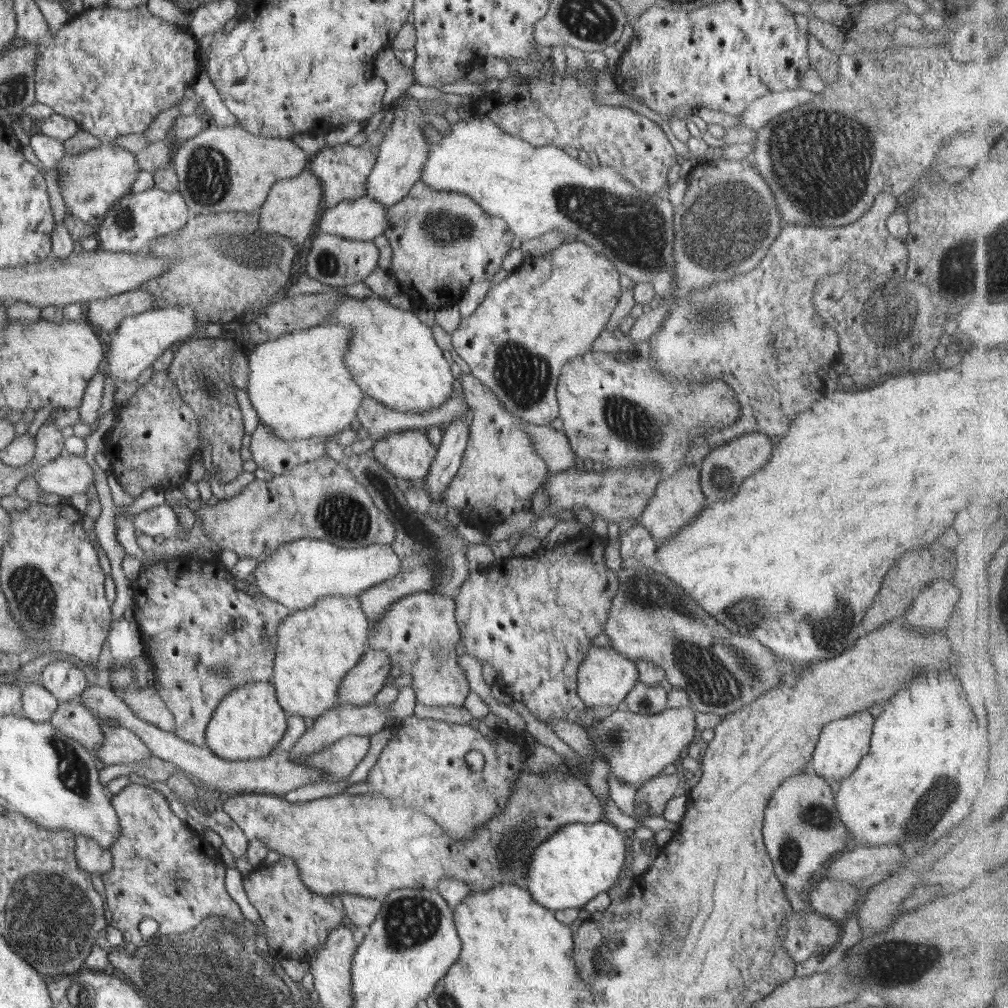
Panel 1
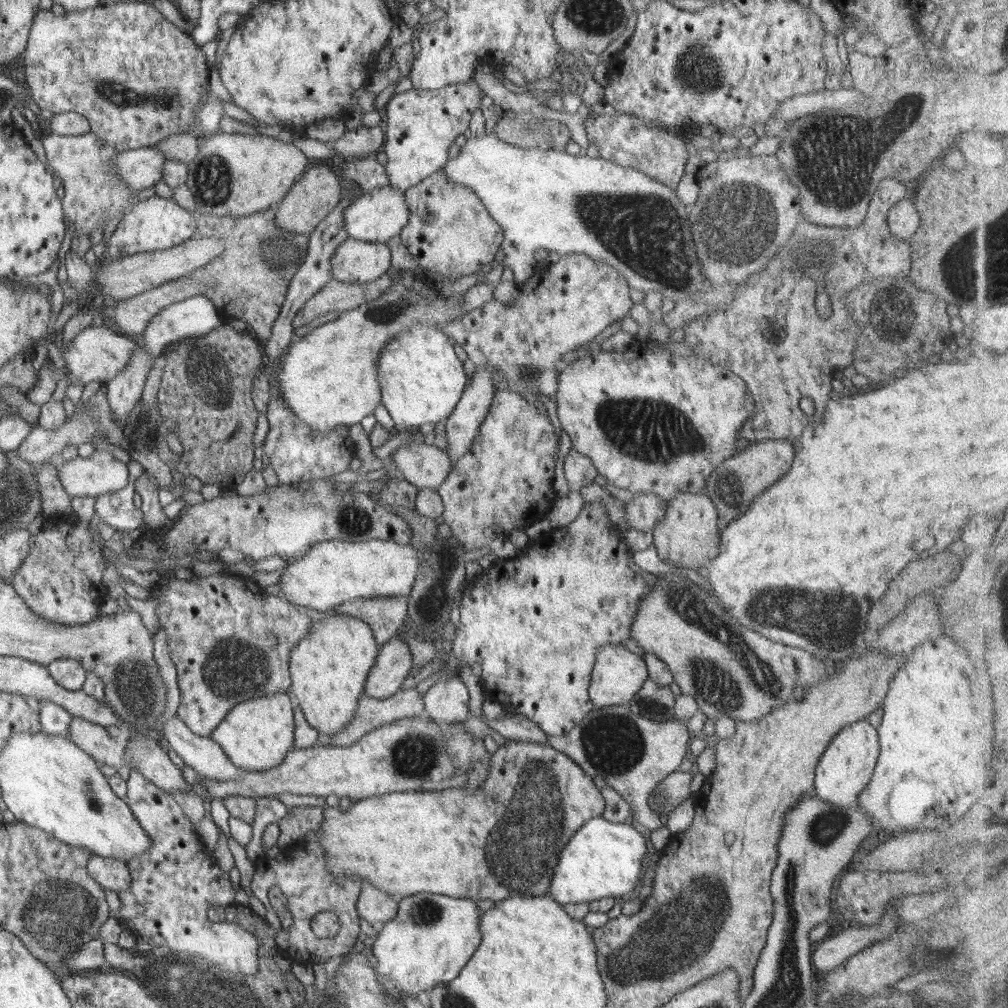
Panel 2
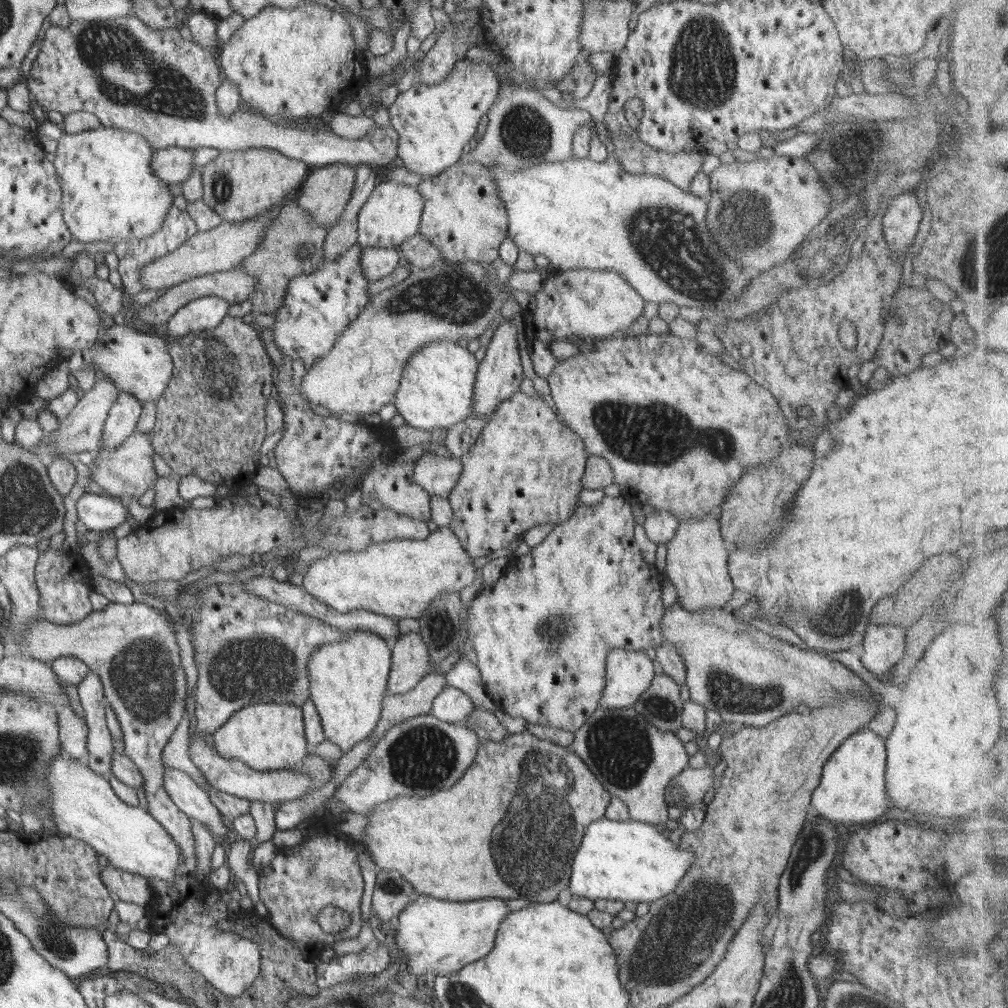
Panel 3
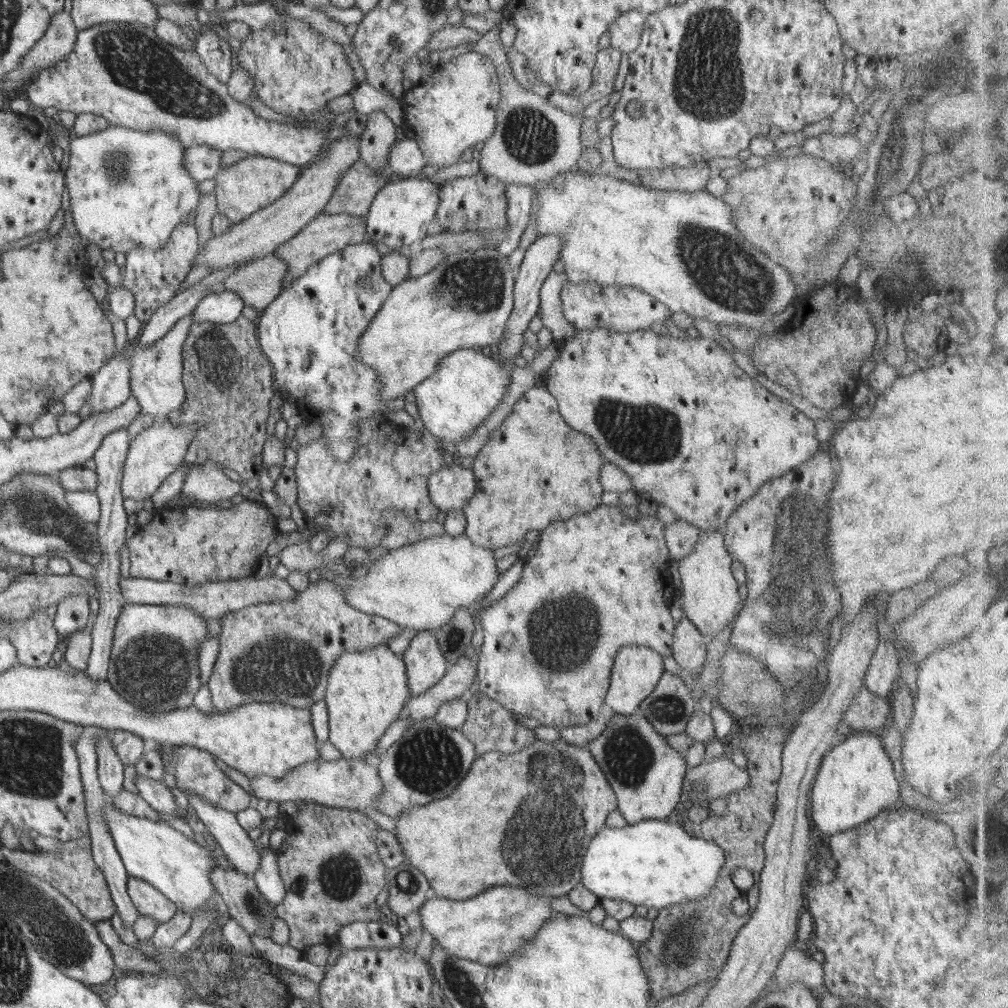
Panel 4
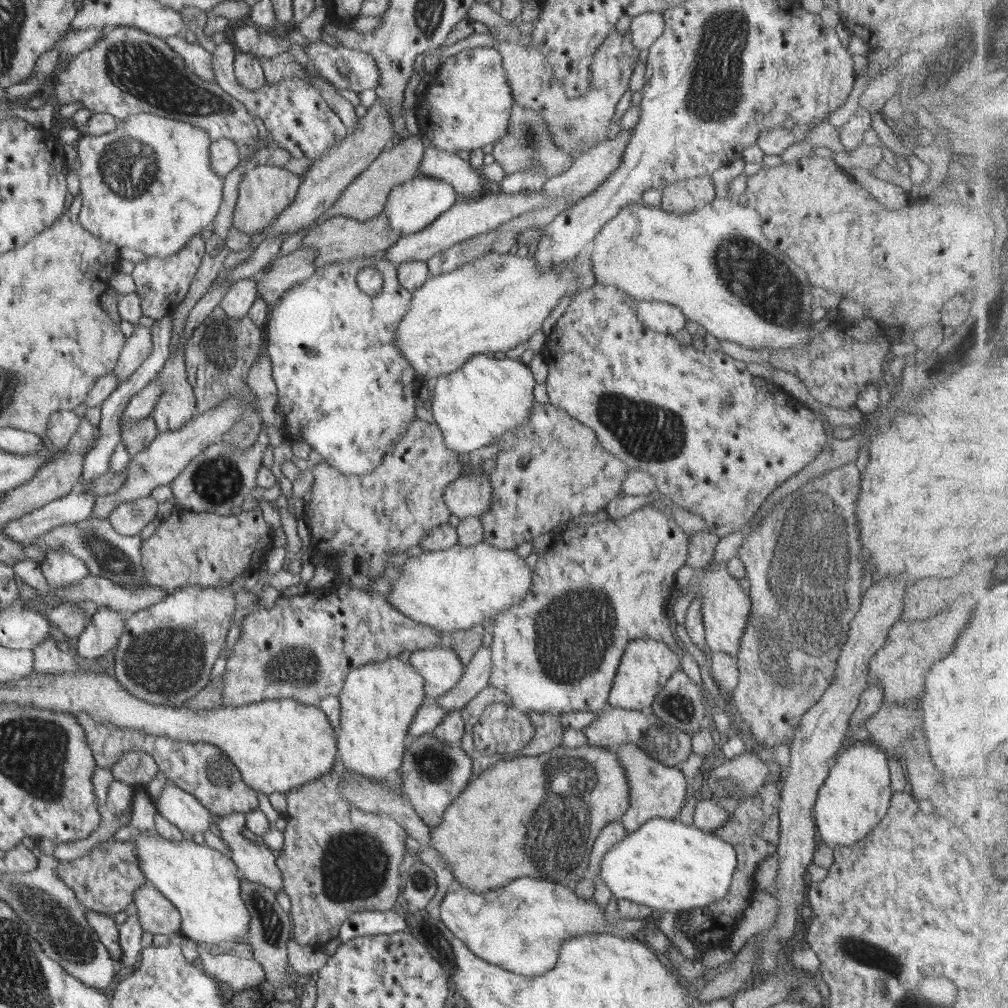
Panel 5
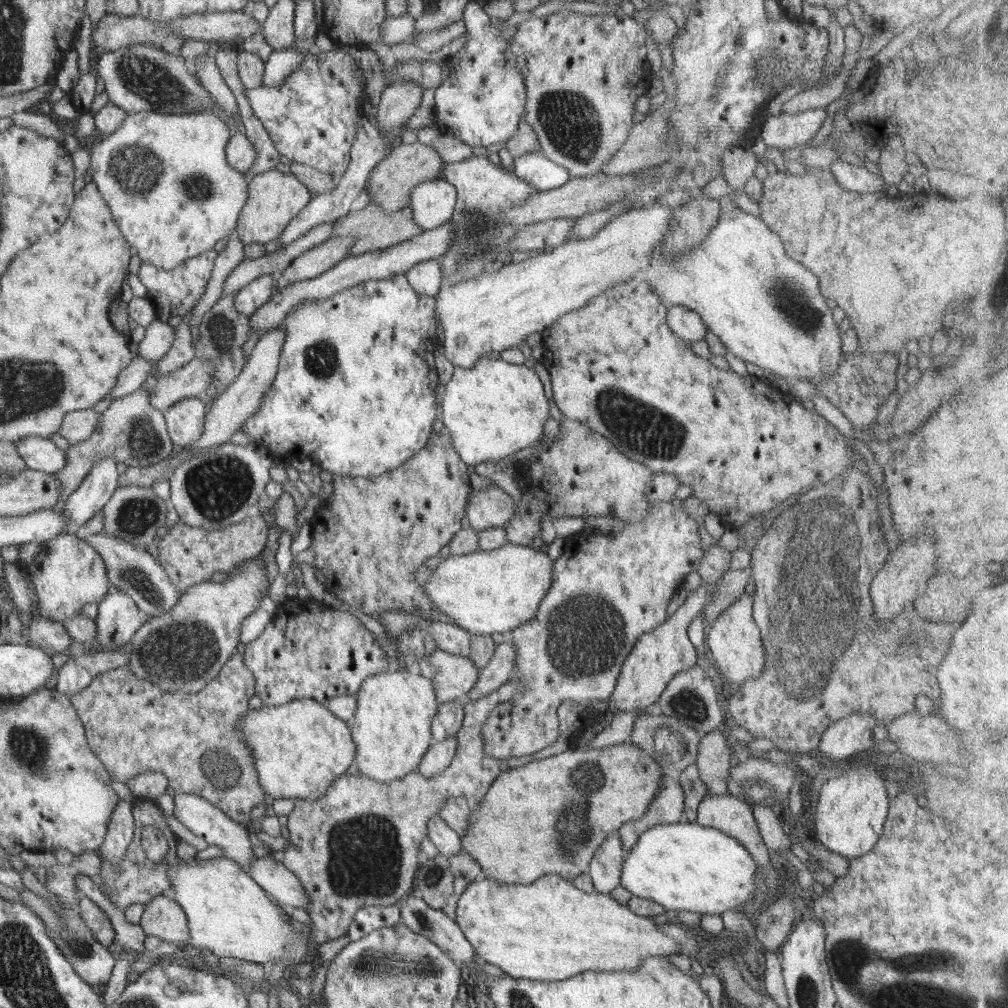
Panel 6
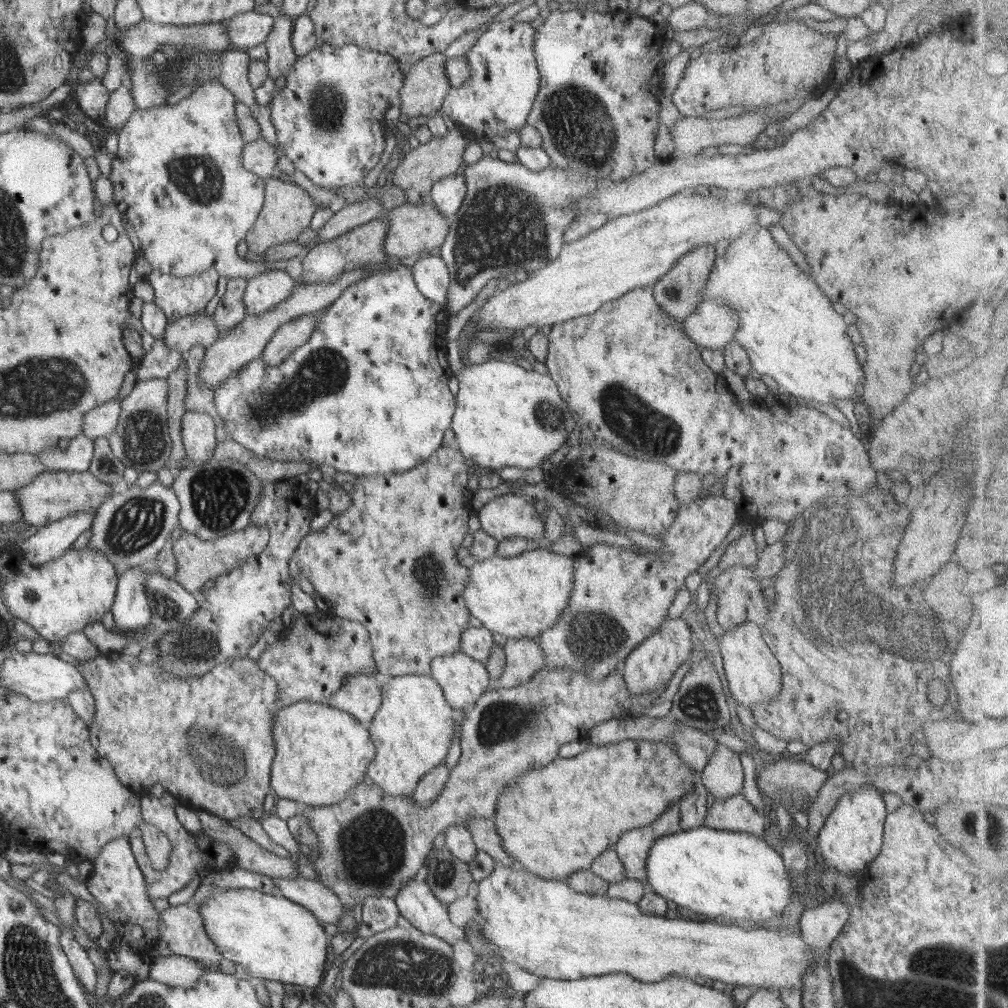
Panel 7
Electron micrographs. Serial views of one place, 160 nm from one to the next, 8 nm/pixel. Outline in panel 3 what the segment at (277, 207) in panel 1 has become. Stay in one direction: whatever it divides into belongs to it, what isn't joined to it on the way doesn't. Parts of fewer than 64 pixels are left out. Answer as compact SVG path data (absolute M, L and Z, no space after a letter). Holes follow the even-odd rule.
M335 163L332 165L323 165L322 167L314 167L306 176L304 183L300 189L300 193L296 198L296 204L308 213L313 223L330 227L337 222L344 212L356 182L357 166L350 164Z

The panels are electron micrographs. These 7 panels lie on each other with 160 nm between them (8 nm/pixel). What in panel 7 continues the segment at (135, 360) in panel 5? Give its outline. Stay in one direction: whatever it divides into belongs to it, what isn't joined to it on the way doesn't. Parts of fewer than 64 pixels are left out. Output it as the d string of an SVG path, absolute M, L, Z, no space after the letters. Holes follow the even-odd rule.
M191 315L169 323L160 340L166 342L168 348L186 353L196 345L202 345L206 350L219 338L218 328L212 316Z

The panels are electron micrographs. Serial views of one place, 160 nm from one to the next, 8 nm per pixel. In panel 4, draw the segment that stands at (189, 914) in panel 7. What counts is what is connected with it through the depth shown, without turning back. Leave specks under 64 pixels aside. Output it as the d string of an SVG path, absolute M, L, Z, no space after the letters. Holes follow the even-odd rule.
M129 877L127 890L138 913L154 919L158 924L170 921L178 911L174 902L146 881Z

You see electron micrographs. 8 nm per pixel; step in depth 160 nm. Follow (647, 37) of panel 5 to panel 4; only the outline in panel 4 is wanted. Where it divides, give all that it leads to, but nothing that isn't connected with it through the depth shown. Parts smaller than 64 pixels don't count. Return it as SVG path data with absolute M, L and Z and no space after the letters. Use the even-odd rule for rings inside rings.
M638 9L619 13L618 18L609 24L610 47L617 48L624 53L632 52L641 41L643 26L648 12Z

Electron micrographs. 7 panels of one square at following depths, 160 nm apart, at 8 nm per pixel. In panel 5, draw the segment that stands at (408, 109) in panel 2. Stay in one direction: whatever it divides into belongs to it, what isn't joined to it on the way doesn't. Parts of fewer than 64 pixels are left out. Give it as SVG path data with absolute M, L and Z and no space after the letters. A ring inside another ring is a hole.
M493 47L466 48L454 56L448 57L436 72L436 80L424 94L417 98L416 110L420 128L426 136L433 139L433 144L440 151L460 154L482 148L486 144L495 144L505 134L510 122L514 98L508 82L502 55Z

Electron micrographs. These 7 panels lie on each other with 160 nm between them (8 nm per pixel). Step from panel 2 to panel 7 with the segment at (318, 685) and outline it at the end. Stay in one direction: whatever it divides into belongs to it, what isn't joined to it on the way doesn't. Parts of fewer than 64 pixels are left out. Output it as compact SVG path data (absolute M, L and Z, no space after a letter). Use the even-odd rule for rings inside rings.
M431 675L394 676L381 691L381 706L367 727L376 751L366 775L388 795L412 797L422 776L447 758L458 710L448 704L442 687Z

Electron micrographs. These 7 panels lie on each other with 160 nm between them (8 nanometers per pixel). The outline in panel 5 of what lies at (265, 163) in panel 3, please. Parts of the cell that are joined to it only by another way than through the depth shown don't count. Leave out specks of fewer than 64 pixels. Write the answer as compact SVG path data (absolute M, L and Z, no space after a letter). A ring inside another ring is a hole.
M264 165L252 166L245 170L239 184L239 195L234 209L233 226L247 235L259 234L296 198L302 176L282 167Z

